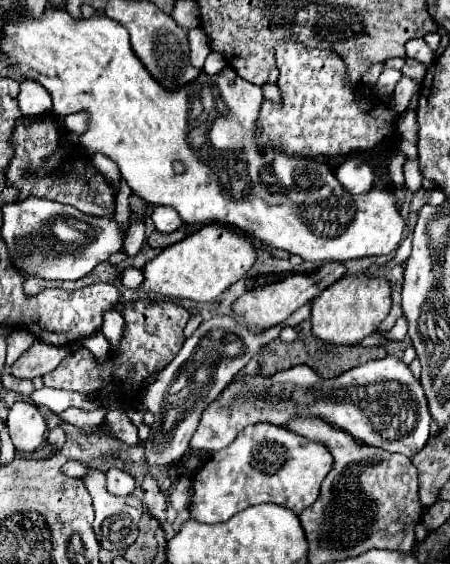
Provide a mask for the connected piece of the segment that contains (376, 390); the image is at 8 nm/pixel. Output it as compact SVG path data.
M393 356L369 360L335 378L323 378L313 368L301 364L271 376L237 376L229 386L225 386L225 392L219 394L217 402L211 402L203 410L189 448L205 452L223 450L245 426L259 422L285 426L293 418L321 418L369 446L399 452L409 458L415 456L429 440L431 424L427 398L419 380L413 378L405 362Z

